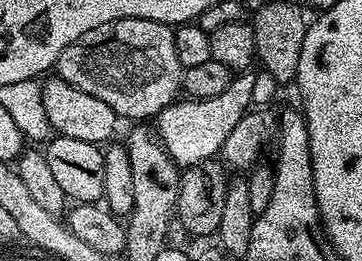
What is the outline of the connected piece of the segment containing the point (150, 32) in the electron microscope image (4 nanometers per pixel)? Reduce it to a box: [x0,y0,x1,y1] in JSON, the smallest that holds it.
[55,18,182,122]

